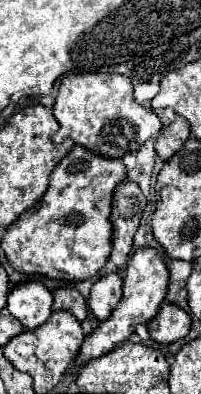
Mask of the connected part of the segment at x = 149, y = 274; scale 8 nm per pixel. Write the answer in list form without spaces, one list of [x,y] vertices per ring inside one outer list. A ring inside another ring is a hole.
[[[139,248],[131,258],[129,258],[129,266],[125,270],[125,280],[123,280],[123,298],[117,304],[117,308],[113,310],[113,314],[107,318],[107,322],[101,322],[97,326],[97,330],[93,330],[91,334],[87,334],[81,352],[77,356],[77,366],[99,358],[101,354],[113,350],[117,344],[125,342],[133,332],[137,324],[147,324],[157,312],[161,302],[167,296],[167,288],[169,288],[169,266],[165,262],[165,258],[155,250],[155,248]]]

